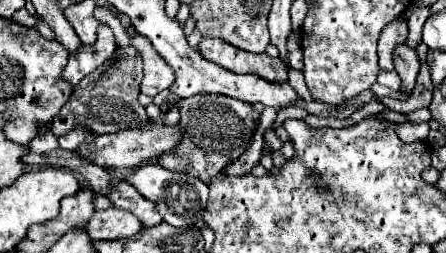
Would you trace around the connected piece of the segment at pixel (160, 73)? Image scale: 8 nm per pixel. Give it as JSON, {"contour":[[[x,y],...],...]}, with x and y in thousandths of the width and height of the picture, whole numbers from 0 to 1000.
{"contour":[[[307,138],[294,170],[307,186],[307,202],[316,209],[316,233],[321,233],[316,368],[348,383],[365,352],[379,352],[392,320],[388,273],[361,233],[361,217],[352,217],[352,202],[343,202],[343,178],[334,170],[334,154],[325,154],[321,138]]]}

